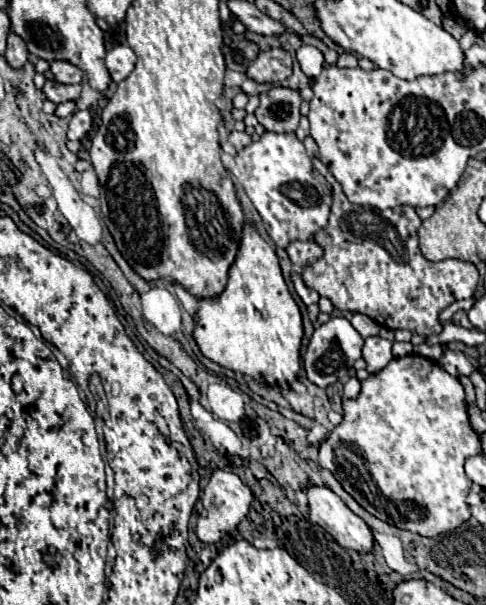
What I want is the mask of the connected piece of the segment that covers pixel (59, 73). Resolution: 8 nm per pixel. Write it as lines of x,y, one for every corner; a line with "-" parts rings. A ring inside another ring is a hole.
54,60
50,64
50,70
52,70
54,78
62,84
80,84
80,80
82,80
82,70
64,60

